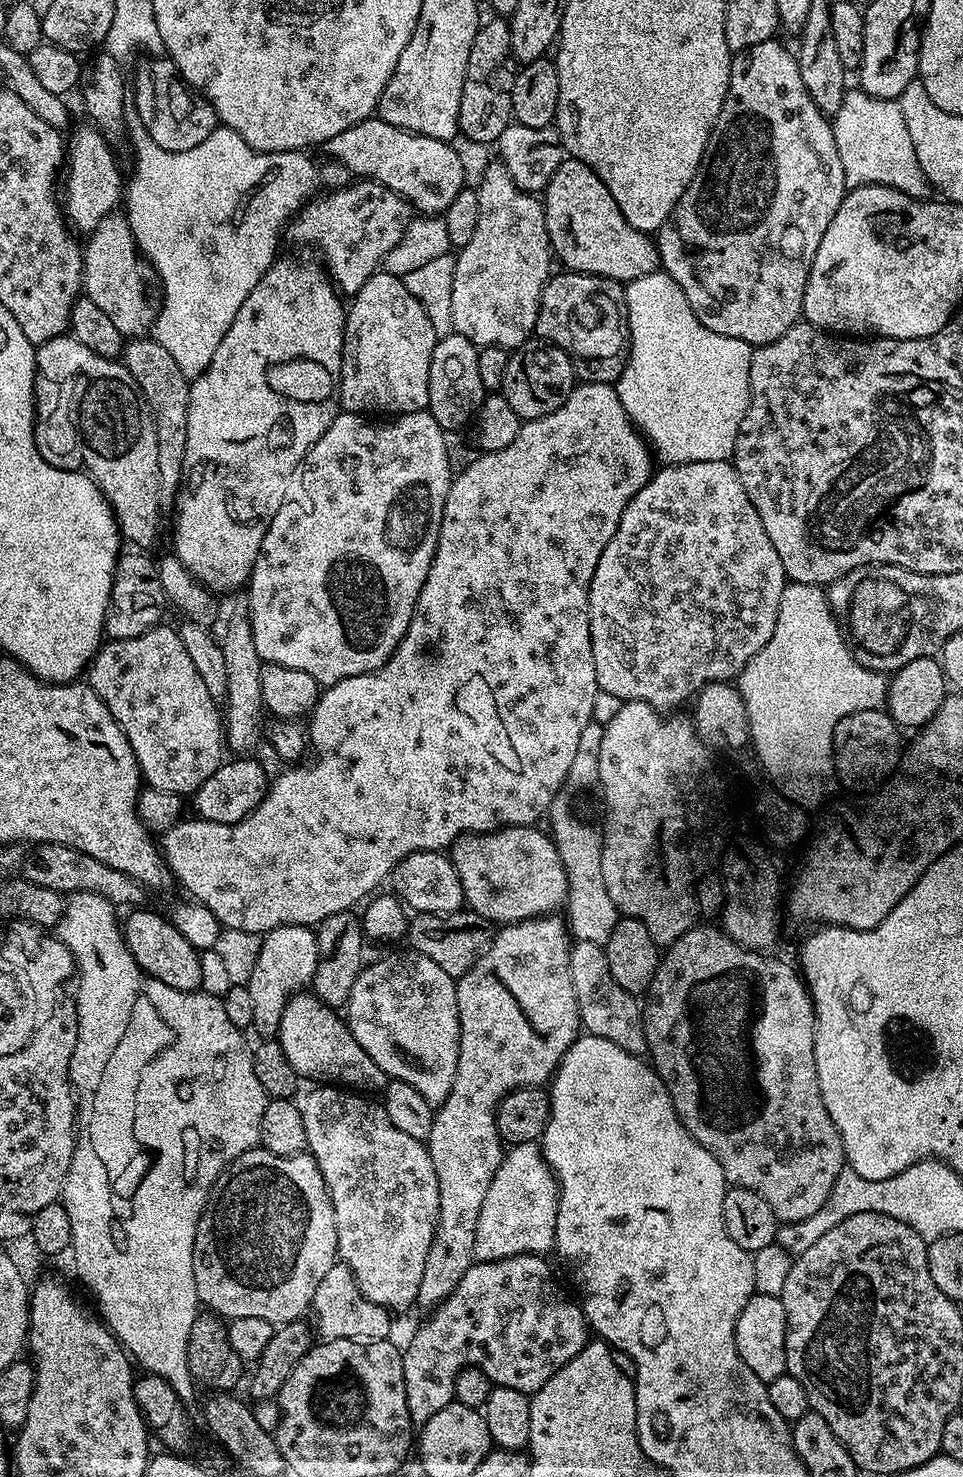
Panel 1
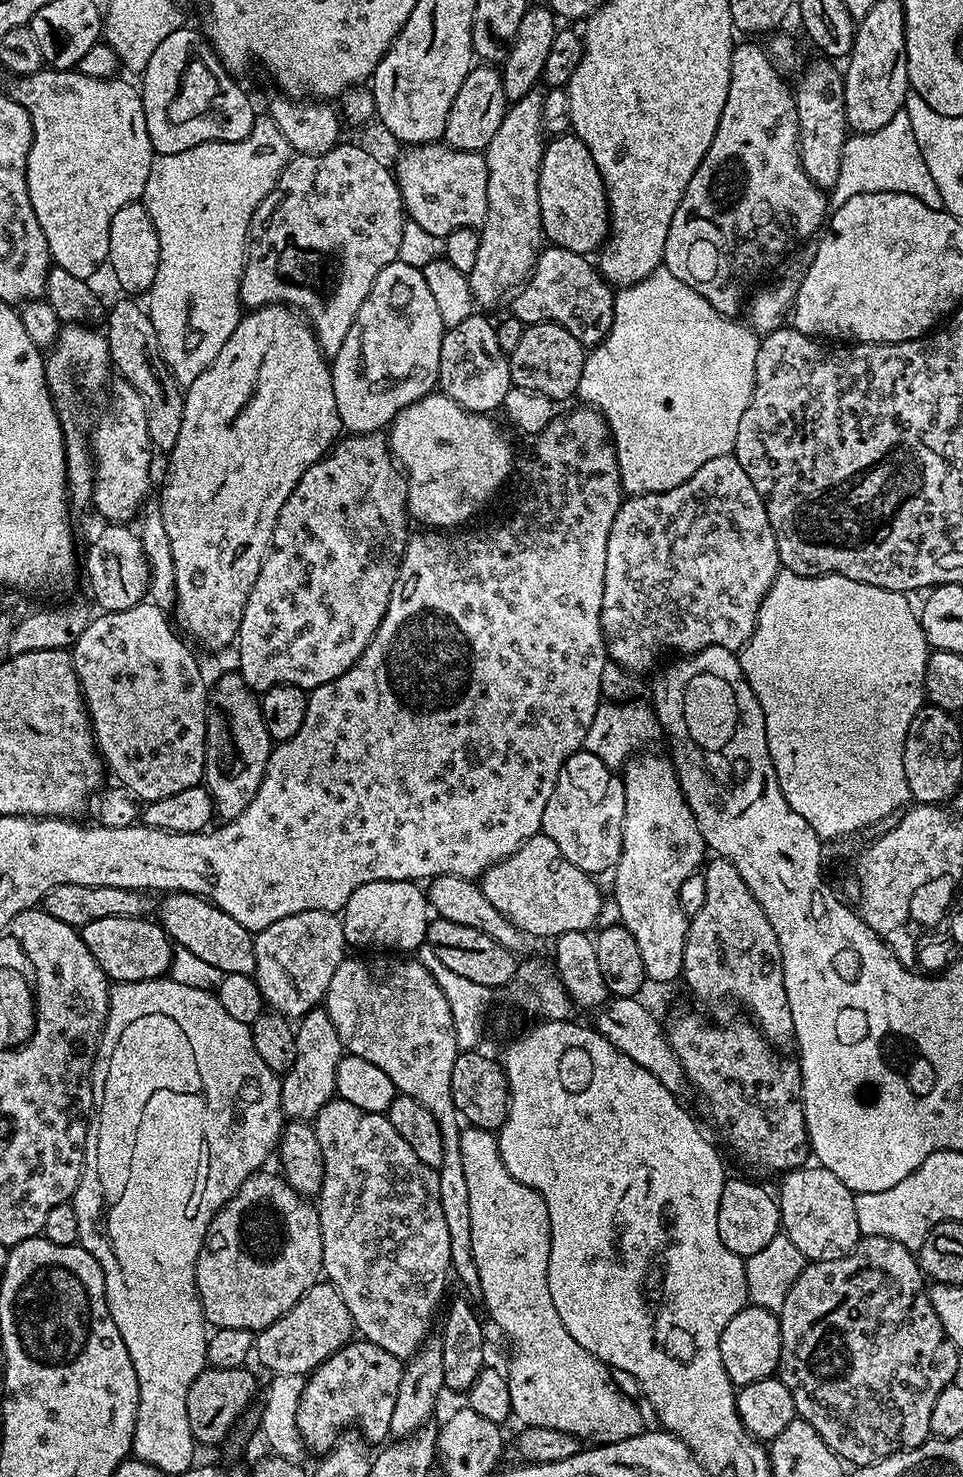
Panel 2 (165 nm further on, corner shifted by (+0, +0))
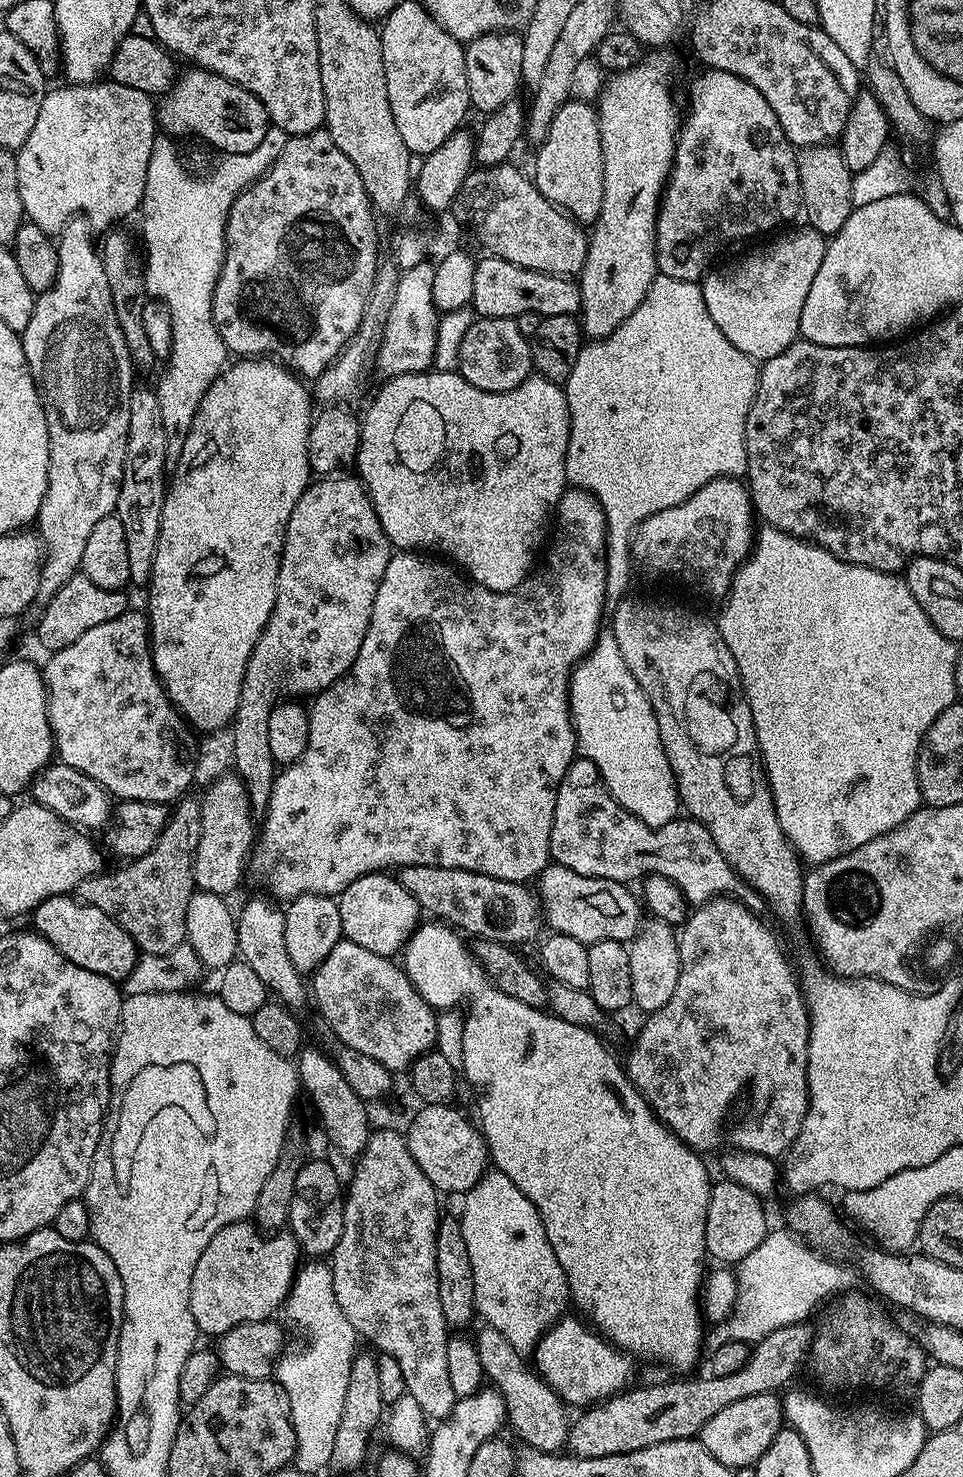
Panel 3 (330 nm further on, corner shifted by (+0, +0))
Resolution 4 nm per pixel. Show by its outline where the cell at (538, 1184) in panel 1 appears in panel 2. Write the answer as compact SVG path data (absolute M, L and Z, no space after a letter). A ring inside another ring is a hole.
M465 1127L460 1133L460 1153L462 1170L466 1170L466 1187L470 1189L470 1238L474 1262L478 1266L478 1282L482 1282L480 1300L489 1318L512 1343L512 1361L506 1367L512 1416L520 1419L521 1425L562 1430L581 1441L596 1444L622 1442L645 1431L646 1424L639 1406L616 1385L613 1369L590 1354L590 1350L582 1350L582 1346L570 1338L566 1326L562 1326L558 1310L554 1310L554 1298L550 1298L548 1285L550 1214L546 1202L533 1188L518 1182L518 1178L506 1170L495 1131Z

